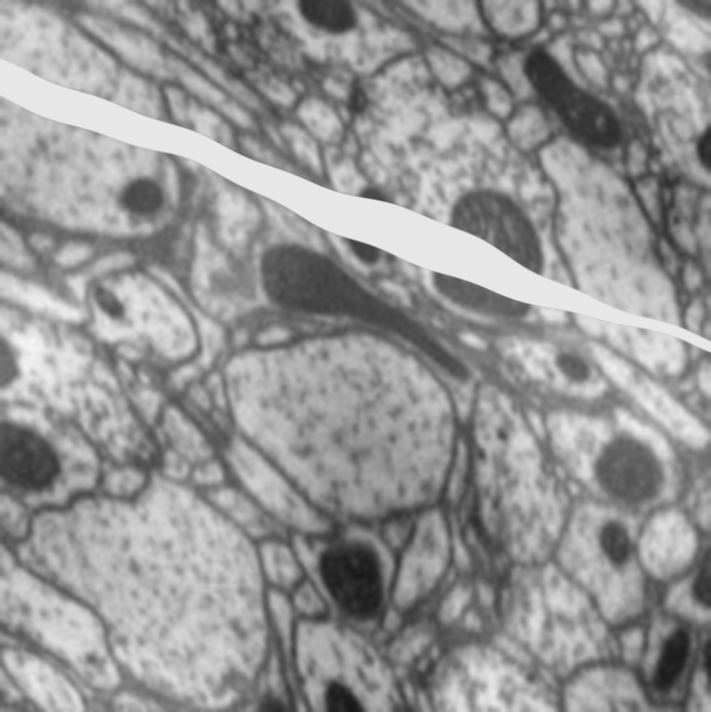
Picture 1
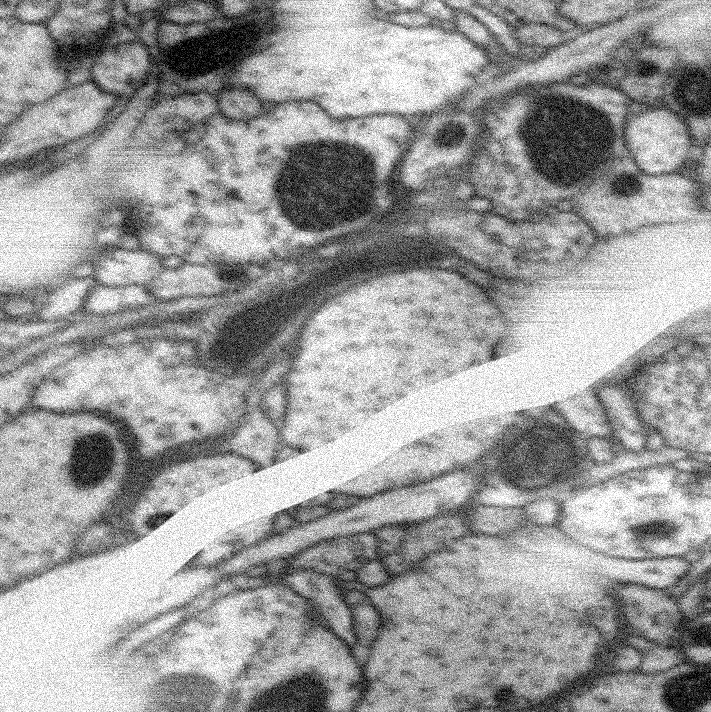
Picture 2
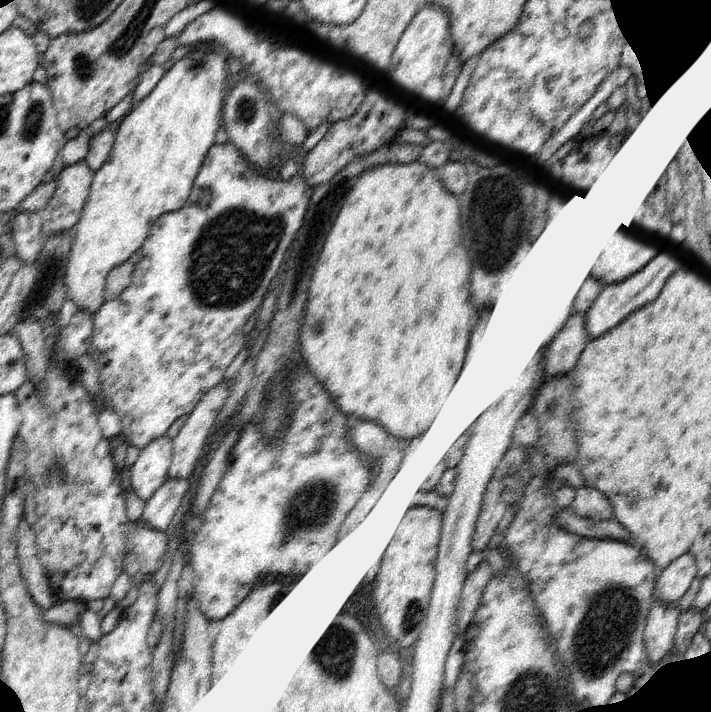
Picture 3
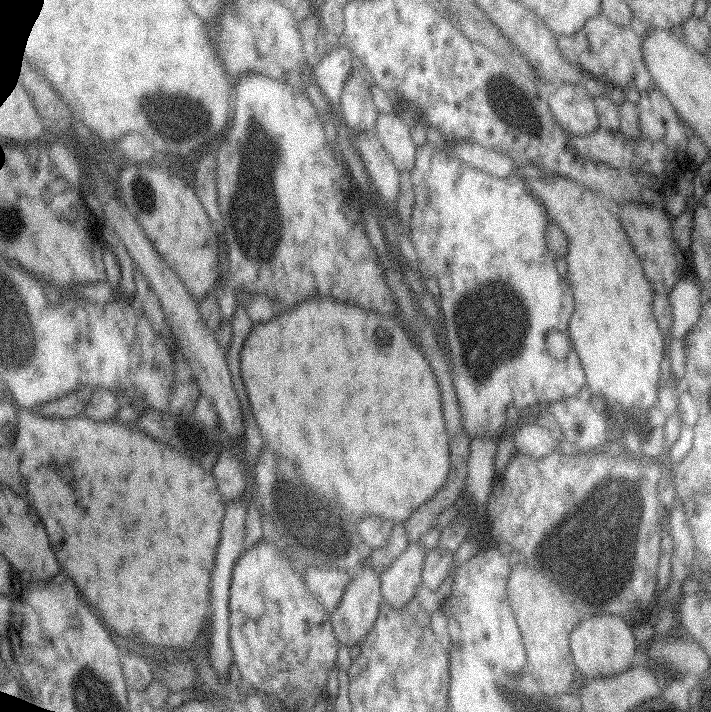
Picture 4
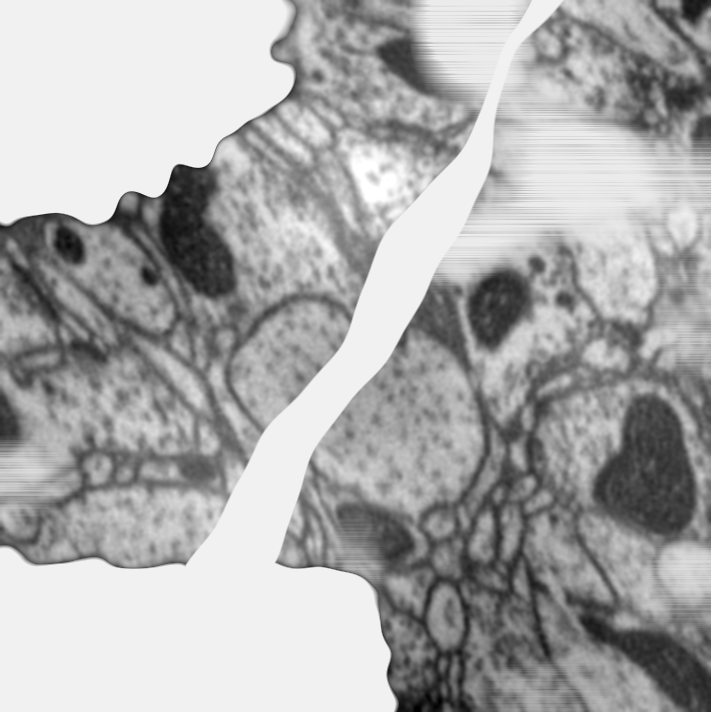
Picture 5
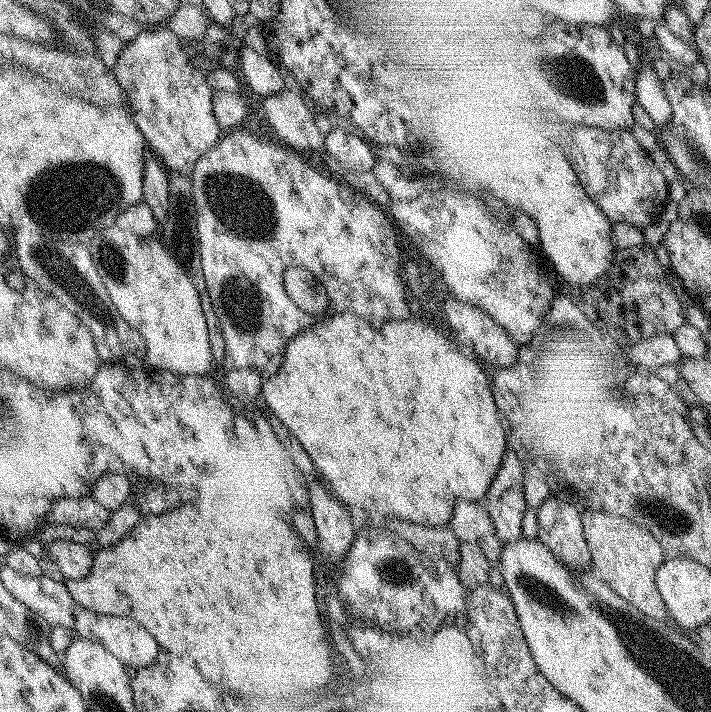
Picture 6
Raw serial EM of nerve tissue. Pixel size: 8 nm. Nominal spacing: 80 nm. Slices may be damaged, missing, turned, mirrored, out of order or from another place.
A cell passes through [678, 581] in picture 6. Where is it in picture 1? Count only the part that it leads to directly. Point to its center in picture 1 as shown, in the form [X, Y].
[667, 544]

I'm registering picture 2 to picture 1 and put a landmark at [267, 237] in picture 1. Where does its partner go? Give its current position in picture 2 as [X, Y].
[187, 353]

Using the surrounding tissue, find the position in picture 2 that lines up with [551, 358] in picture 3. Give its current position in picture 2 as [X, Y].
[461, 512]

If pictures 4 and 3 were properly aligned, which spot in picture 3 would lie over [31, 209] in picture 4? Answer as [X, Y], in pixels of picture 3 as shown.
[500, 688]

